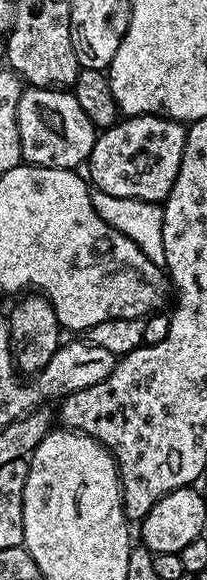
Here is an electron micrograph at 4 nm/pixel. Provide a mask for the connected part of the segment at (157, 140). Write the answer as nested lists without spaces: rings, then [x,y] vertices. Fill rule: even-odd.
[[[132,115],[124,118],[122,121],[116,122],[114,127],[100,130],[96,134],[89,160],[90,182],[93,184],[94,190],[104,191],[113,197],[162,204],[173,187],[173,181],[177,179],[186,140],[187,127],[174,119],[162,115]]]

